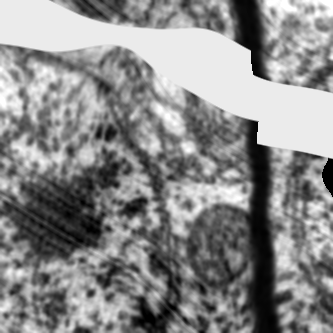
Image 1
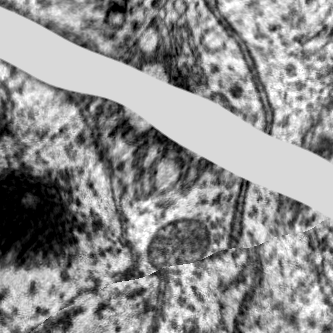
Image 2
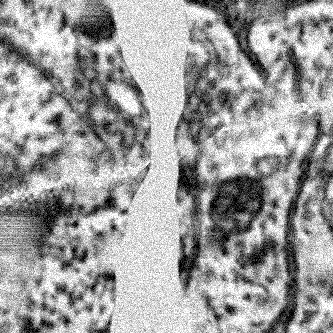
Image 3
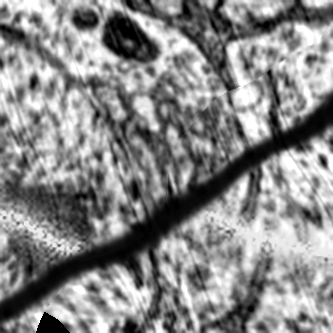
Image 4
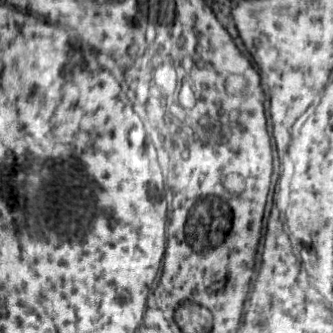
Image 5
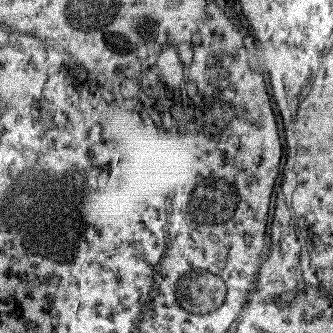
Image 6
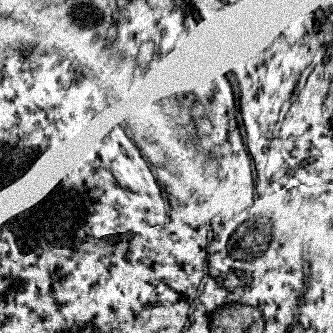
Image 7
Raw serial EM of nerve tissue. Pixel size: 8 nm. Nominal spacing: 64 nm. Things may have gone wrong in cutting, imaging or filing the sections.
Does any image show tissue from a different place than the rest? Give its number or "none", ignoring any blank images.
none

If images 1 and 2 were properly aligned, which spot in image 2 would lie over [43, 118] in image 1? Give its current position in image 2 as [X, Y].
[6, 115]

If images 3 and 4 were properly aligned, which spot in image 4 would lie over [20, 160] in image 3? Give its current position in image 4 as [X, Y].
[71, 181]

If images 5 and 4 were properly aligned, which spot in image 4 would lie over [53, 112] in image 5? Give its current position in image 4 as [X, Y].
[51, 145]

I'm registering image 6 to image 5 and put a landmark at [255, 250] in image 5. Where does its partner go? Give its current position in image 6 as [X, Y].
[262, 229]

